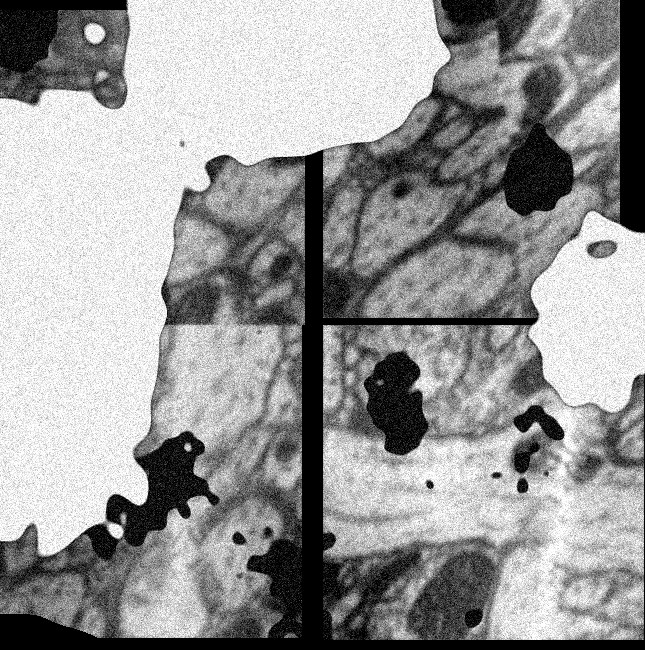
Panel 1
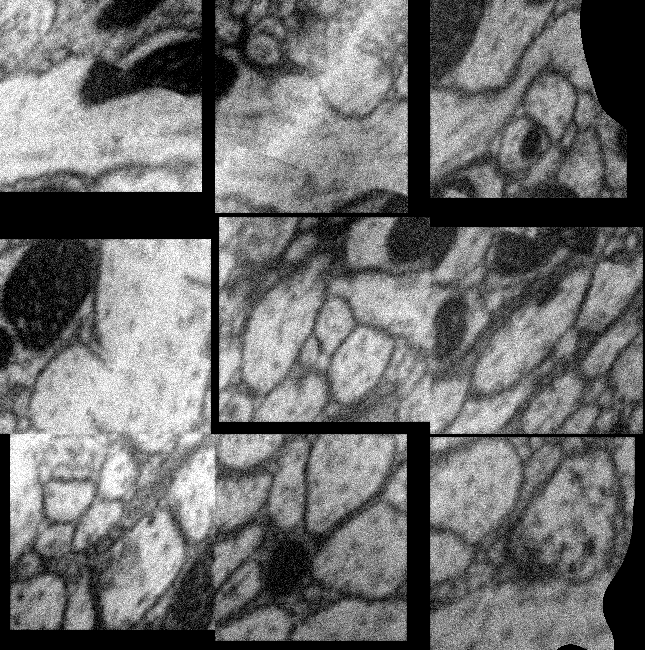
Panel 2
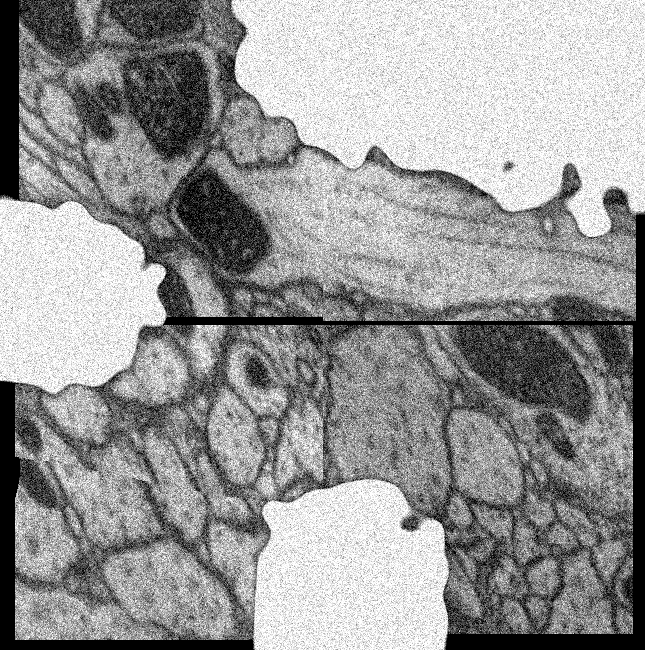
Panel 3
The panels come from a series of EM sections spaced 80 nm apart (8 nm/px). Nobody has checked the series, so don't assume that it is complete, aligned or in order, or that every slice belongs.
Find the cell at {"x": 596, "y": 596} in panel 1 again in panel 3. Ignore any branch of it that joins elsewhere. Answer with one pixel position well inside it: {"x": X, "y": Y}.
{"x": 337, "y": 316}

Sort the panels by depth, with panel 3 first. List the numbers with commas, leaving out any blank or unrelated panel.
3, 1, 2

